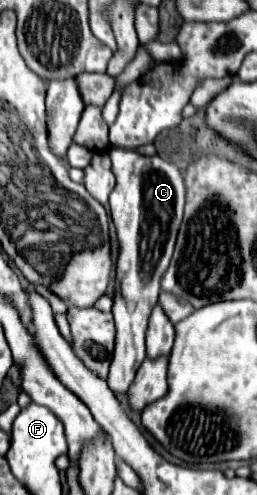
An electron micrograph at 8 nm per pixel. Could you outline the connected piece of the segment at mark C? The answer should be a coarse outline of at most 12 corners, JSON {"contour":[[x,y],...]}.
{"contour":[[124,148],[110,216],[118,260],[116,348],[106,382],[126,392],[172,258],[180,170]]}

